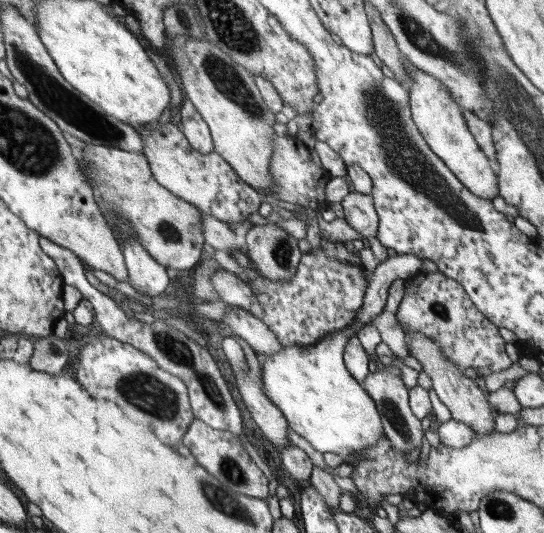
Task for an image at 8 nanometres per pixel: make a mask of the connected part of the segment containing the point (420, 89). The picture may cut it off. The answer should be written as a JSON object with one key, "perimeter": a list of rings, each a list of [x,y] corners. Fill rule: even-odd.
{"perimeter":[[[406,58],[403,61],[411,81],[411,84],[406,85],[409,88],[411,116],[429,148],[473,194],[489,200],[494,199],[494,195],[499,195],[497,173],[468,129],[461,107],[434,76],[418,69]]]}

